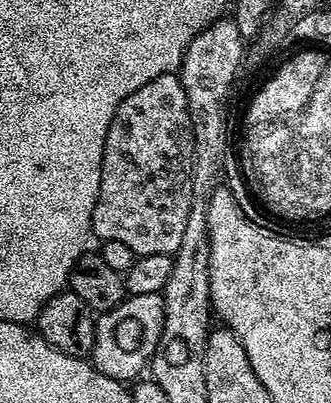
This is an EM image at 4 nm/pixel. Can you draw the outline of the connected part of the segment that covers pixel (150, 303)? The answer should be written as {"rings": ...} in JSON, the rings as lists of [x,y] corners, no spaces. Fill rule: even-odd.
{"rings":[[[161,293],[125,297],[114,308],[96,318],[94,348],[90,355],[92,367],[110,380],[132,384],[149,369],[164,323],[164,297]]]}

